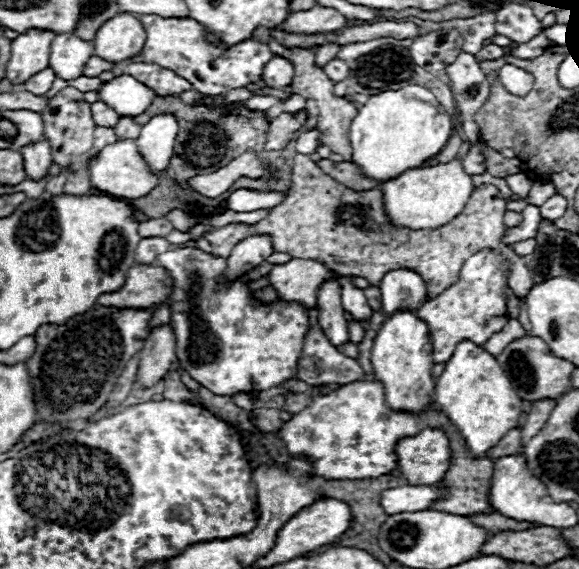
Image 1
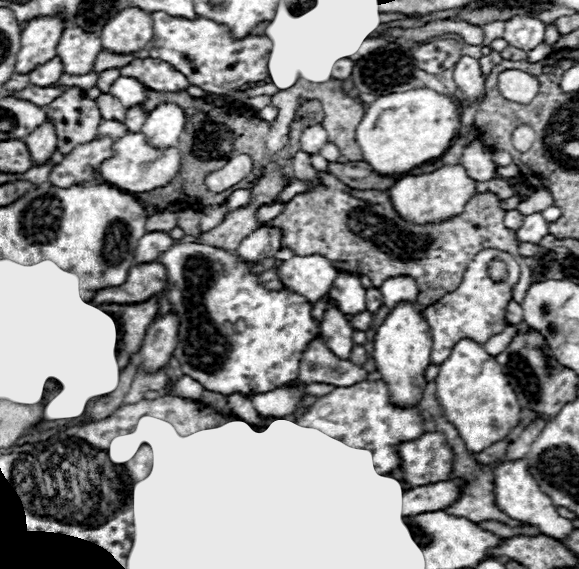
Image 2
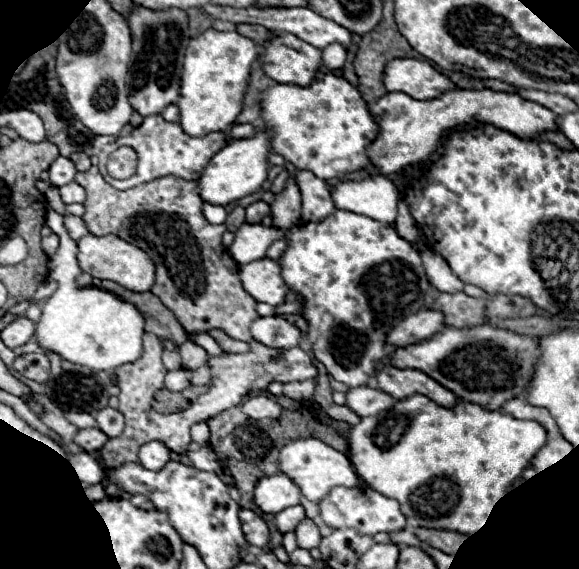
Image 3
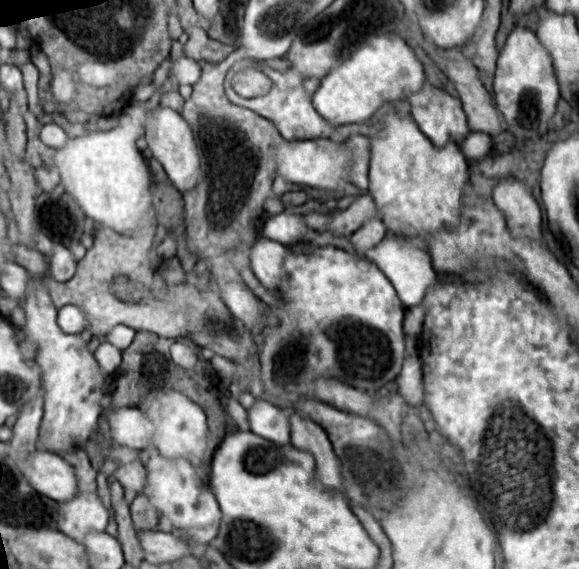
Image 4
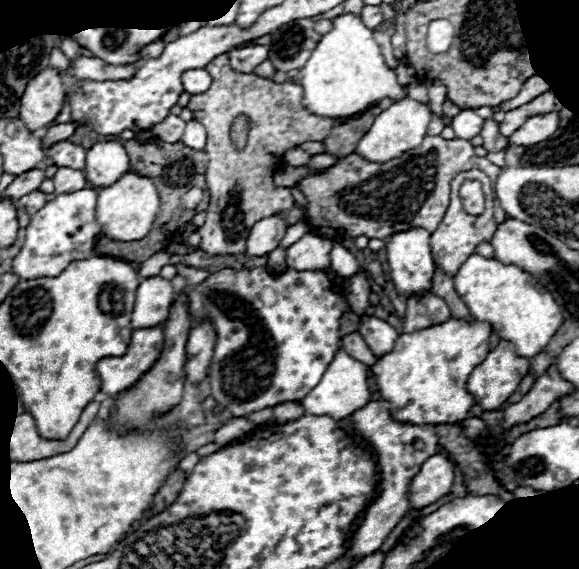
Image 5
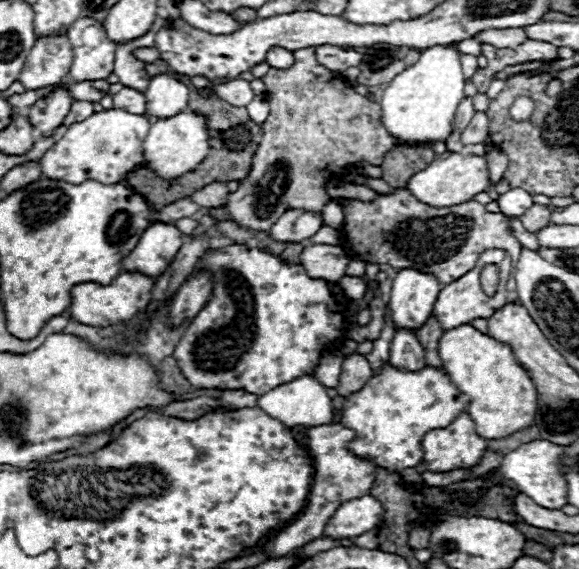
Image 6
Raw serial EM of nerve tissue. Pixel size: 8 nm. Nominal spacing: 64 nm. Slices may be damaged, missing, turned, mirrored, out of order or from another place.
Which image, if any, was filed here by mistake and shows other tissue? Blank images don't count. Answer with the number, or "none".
none

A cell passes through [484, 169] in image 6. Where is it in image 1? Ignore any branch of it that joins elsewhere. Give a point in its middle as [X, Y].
[421, 199]

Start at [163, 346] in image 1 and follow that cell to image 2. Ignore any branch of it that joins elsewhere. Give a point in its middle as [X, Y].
[160, 344]

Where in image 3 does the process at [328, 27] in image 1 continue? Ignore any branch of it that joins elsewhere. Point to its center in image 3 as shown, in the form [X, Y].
[84, 466]

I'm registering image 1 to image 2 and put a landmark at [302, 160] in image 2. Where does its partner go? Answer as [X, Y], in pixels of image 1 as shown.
[299, 160]

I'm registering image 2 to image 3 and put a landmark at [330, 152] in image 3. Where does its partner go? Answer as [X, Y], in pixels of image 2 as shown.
[343, 412]

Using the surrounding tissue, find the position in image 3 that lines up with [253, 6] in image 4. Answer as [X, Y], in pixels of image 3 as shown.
[75, 103]

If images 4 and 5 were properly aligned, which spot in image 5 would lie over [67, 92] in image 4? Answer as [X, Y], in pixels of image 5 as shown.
[415, 18]

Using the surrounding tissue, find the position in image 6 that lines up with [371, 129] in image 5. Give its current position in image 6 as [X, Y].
[423, 171]

